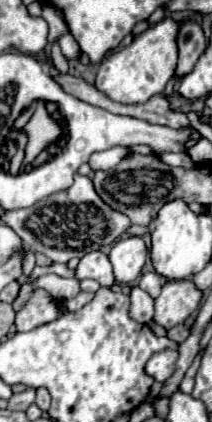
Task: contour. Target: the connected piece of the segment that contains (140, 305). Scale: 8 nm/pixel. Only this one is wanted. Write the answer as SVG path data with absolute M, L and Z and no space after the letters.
M139 286L131 288L129 298L131 298L131 316L141 324L149 324L153 320L155 300L147 292L143 292Z

